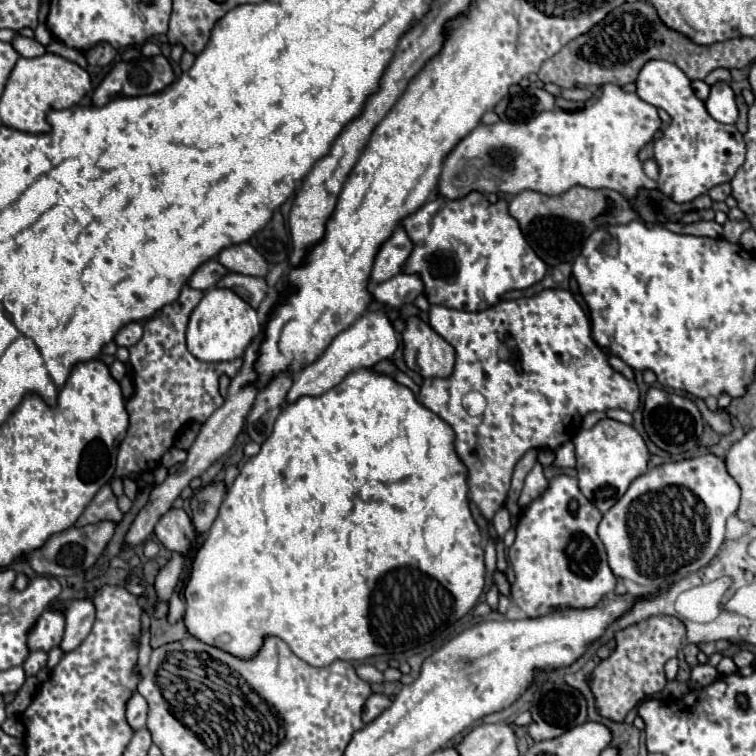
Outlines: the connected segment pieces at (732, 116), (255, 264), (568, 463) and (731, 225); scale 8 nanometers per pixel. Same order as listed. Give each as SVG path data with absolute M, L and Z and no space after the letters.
M718 81L710 87L710 95L704 101L708 113L720 123L736 123L738 109L734 103L734 91L726 81Z
M240 243L240 245L234 245L234 247L220 251L218 261L226 269L230 269L234 273L242 273L242 275L266 277L266 273L268 273L266 259L248 243Z
M568 441L564 445L560 445L558 449L554 449L554 465L558 469L576 466L575 449L572 441Z
M728 219L728 221L724 223L724 239L736 243L746 229L750 229L750 221L748 221L748 219L742 219L742 221L732 221L732 219Z

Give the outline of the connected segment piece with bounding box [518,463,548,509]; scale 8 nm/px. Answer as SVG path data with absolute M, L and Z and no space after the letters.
M536 463L532 467L532 471L528 473L524 482L524 489L520 493L520 509L528 507L528 503L532 503L532 499L539 497L548 487L548 479L544 477L544 467L540 463Z

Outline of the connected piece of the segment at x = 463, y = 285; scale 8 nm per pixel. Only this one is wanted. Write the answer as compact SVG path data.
M480 191L460 199L436 195L418 211L402 219L404 231L414 243L402 273L424 279L424 295L430 305L460 311L482 311L514 289L528 289L542 281L546 264L526 243L520 225L508 215L508 201L490 203Z

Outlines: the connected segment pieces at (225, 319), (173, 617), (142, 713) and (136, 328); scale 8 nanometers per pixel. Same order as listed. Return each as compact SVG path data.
M214 287L204 291L204 297L190 315L186 343L188 351L200 361L232 361L244 355L250 341L260 333L260 321L256 311L244 303L234 291L226 287Z
M182 581L178 583L178 589L176 589L176 593L172 595L172 599L170 599L170 611L168 611L168 623L170 625L174 625L174 623L178 623L180 619L182 619L182 615L184 615L184 601L182 601L182 597L180 597L180 587L182 587Z
M134 693L132 699L128 699L126 703L126 721L132 727L132 731L140 731L146 725L146 713L148 713L146 699L140 693Z
M130 323L130 325L126 325L124 329L118 331L114 341L118 343L118 347L132 347L140 341L140 337L142 337L142 325L140 323Z

